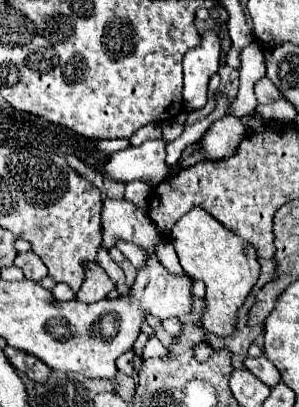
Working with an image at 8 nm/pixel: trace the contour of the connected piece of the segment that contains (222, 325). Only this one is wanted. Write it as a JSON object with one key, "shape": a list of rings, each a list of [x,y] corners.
{"shape":[[[203,208],[189,210],[169,232],[169,240],[177,252],[177,258],[183,266],[183,270],[201,280],[207,288],[205,302],[207,312],[203,316],[203,324],[221,336],[229,336],[233,332],[233,322],[237,310],[247,300],[251,288],[255,286],[259,278],[259,262],[253,246],[245,240],[241,240],[235,232],[225,228],[221,222],[217,222],[209,212]]]}

